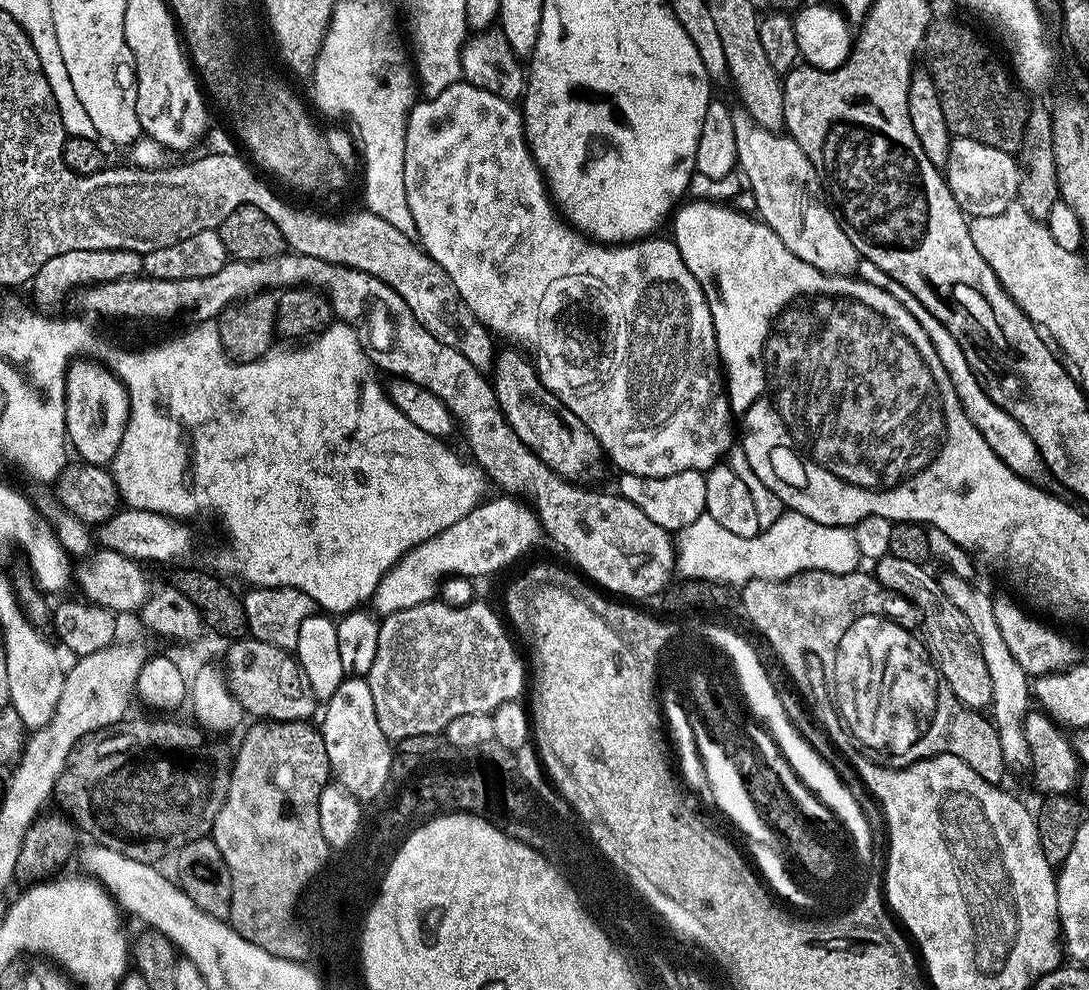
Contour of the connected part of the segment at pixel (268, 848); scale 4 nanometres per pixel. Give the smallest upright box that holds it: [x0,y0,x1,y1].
[210,720,330,962]

